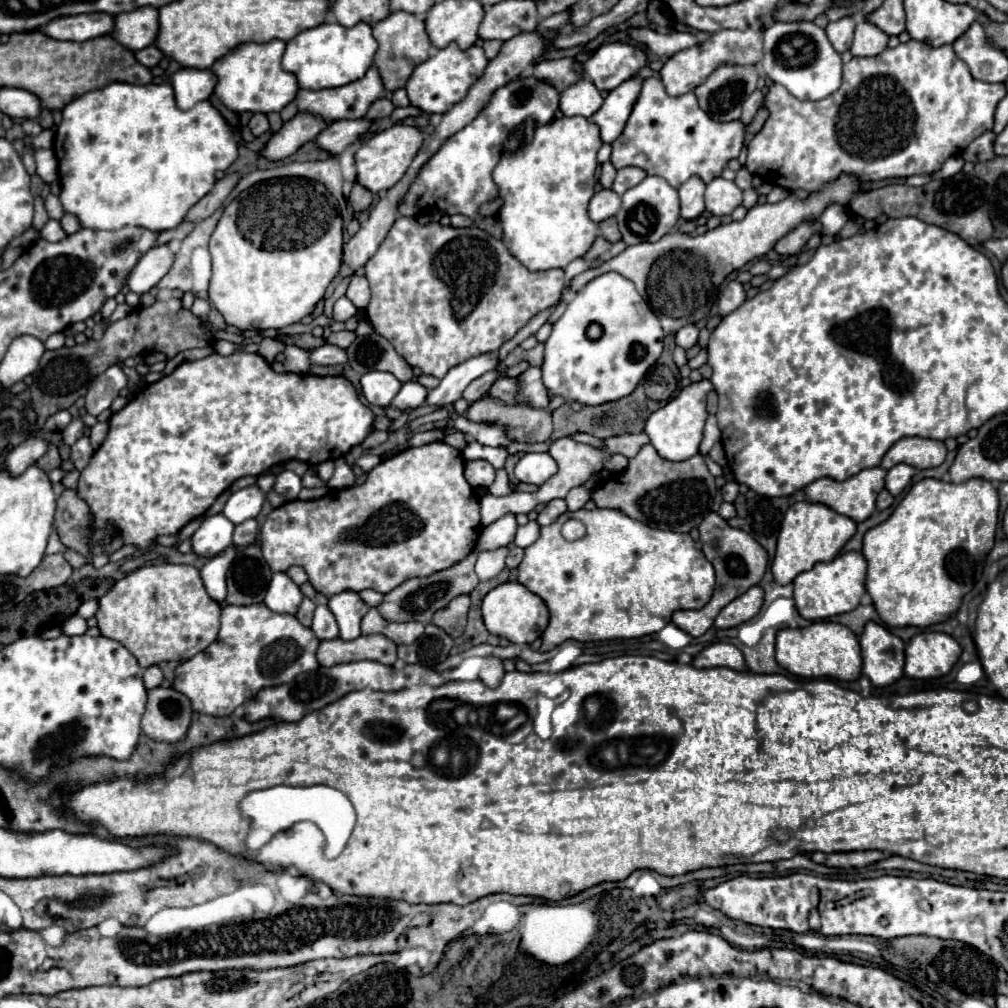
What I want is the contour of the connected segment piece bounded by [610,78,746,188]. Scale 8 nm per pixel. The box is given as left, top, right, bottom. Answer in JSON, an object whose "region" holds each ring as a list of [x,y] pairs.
{"region":[[[646,78],[640,90],[640,96],[632,108],[632,114],[626,122],[624,132],[612,142],[610,162],[614,164],[616,170],[626,168],[626,166],[638,166],[646,174],[662,176],[674,188],[680,188],[690,176],[698,176],[704,184],[708,184],[712,178],[718,178],[722,174],[728,160],[738,158],[744,146],[744,130],[746,126],[740,120],[732,120],[726,124],[710,120],[710,116],[706,116],[706,112],[702,112],[702,108],[698,106],[694,92],[672,98],[666,94],[660,78]]]}

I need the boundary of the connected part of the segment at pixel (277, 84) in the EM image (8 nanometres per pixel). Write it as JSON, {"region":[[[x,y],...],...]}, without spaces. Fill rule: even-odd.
{"region":[[[272,40],[266,44],[242,44],[230,50],[226,56],[214,62],[210,70],[218,76],[218,84],[214,94],[234,112],[280,112],[288,102],[292,102],[298,94],[298,82],[292,72],[282,70],[282,56],[286,50],[286,42]]]}

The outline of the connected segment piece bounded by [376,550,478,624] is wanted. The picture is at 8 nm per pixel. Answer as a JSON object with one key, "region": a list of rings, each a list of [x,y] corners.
{"region":[[[474,550],[470,556],[466,556],[464,560],[460,560],[458,564],[454,564],[454,566],[442,570],[442,572],[436,572],[428,578],[406,580],[404,584],[400,584],[392,592],[388,592],[384,596],[384,600],[376,606],[376,610],[380,612],[380,616],[384,620],[390,620],[390,622],[410,622],[410,620],[416,620],[416,622],[422,622],[422,624],[430,622],[436,610],[444,608],[456,596],[470,594],[478,586],[478,576],[474,572],[476,556],[478,556],[478,552]]]}

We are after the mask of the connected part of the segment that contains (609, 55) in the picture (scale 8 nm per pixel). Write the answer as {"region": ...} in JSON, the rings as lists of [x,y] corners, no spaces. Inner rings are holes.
{"region":[[[604,44],[584,64],[584,76],[592,80],[598,90],[614,90],[646,66],[646,54],[632,44]]]}

